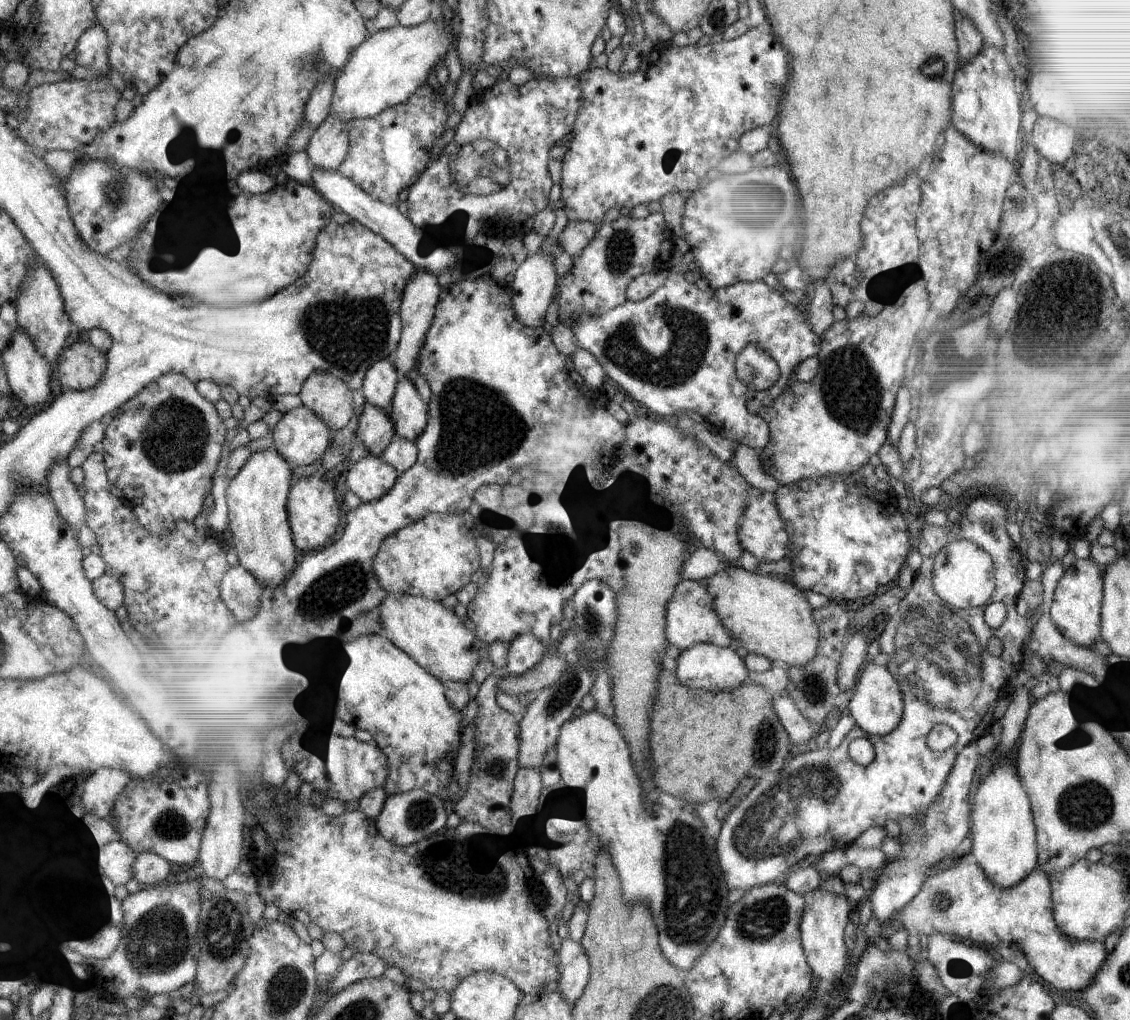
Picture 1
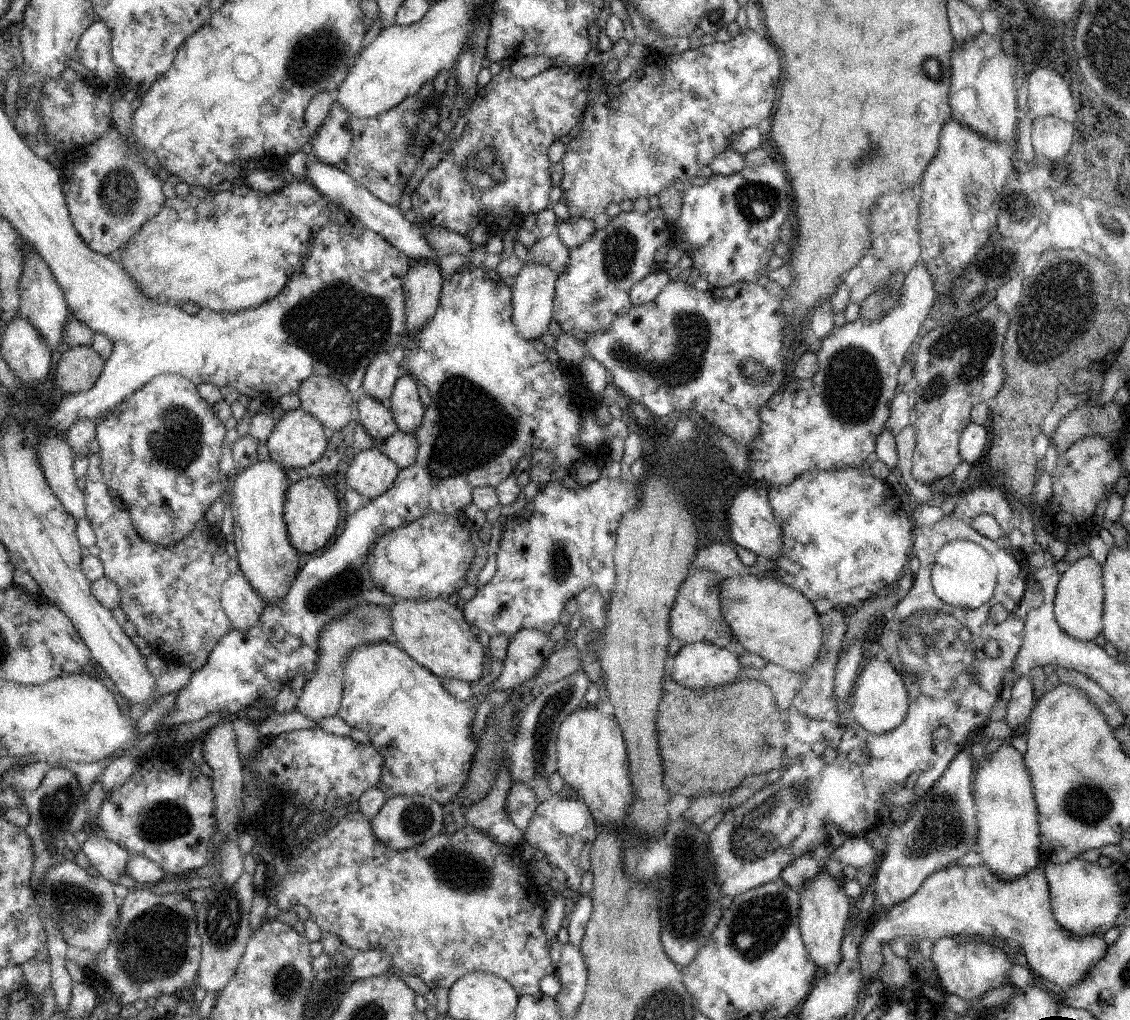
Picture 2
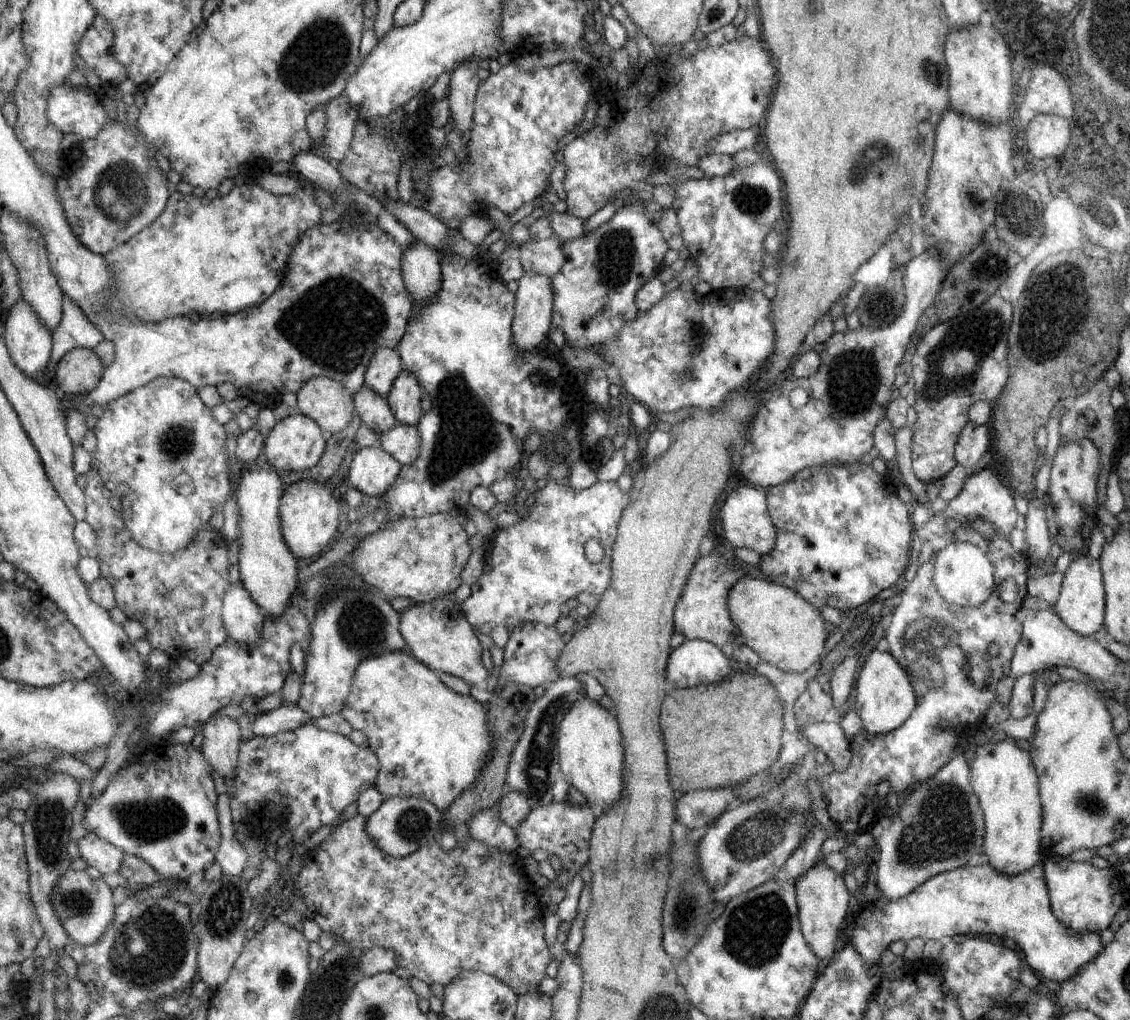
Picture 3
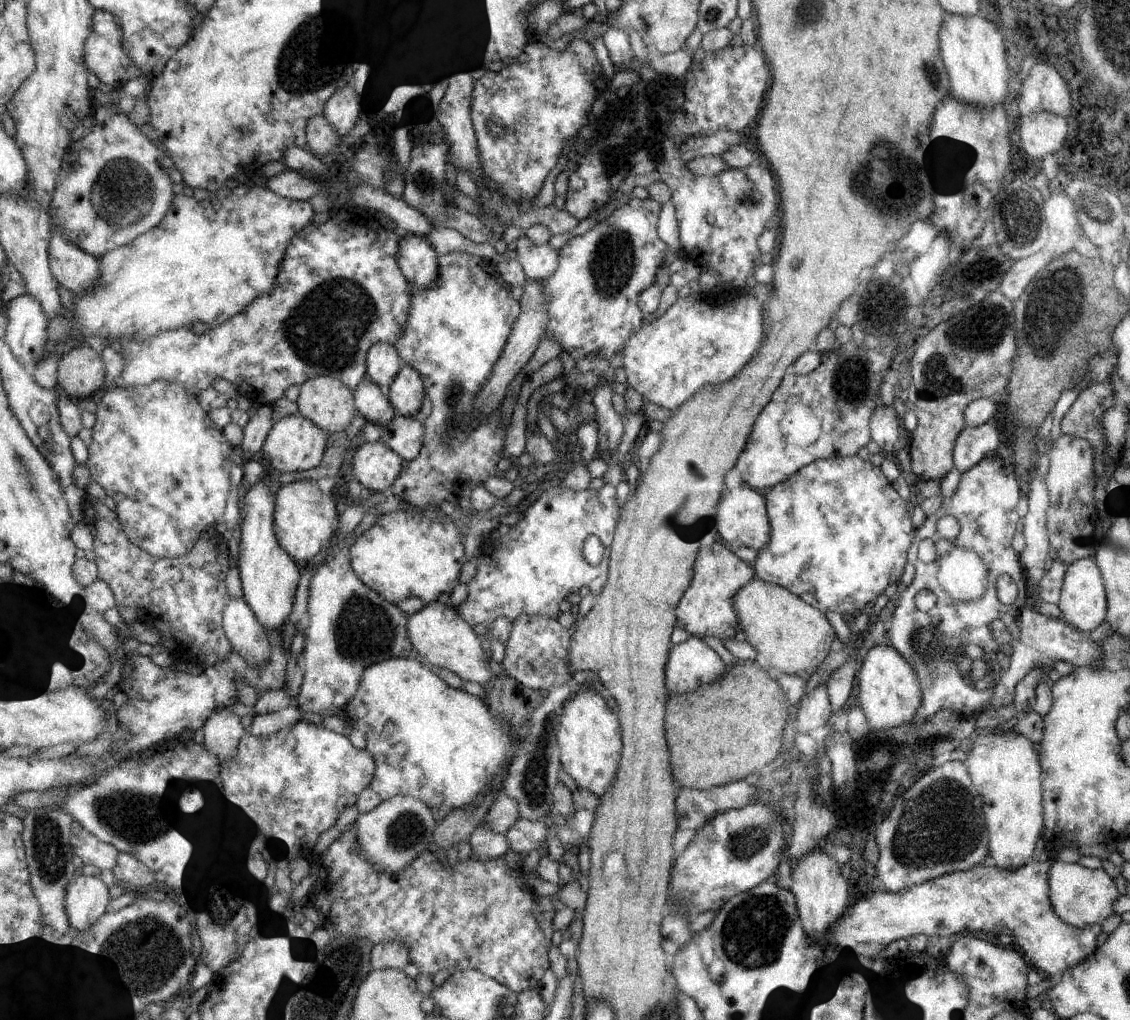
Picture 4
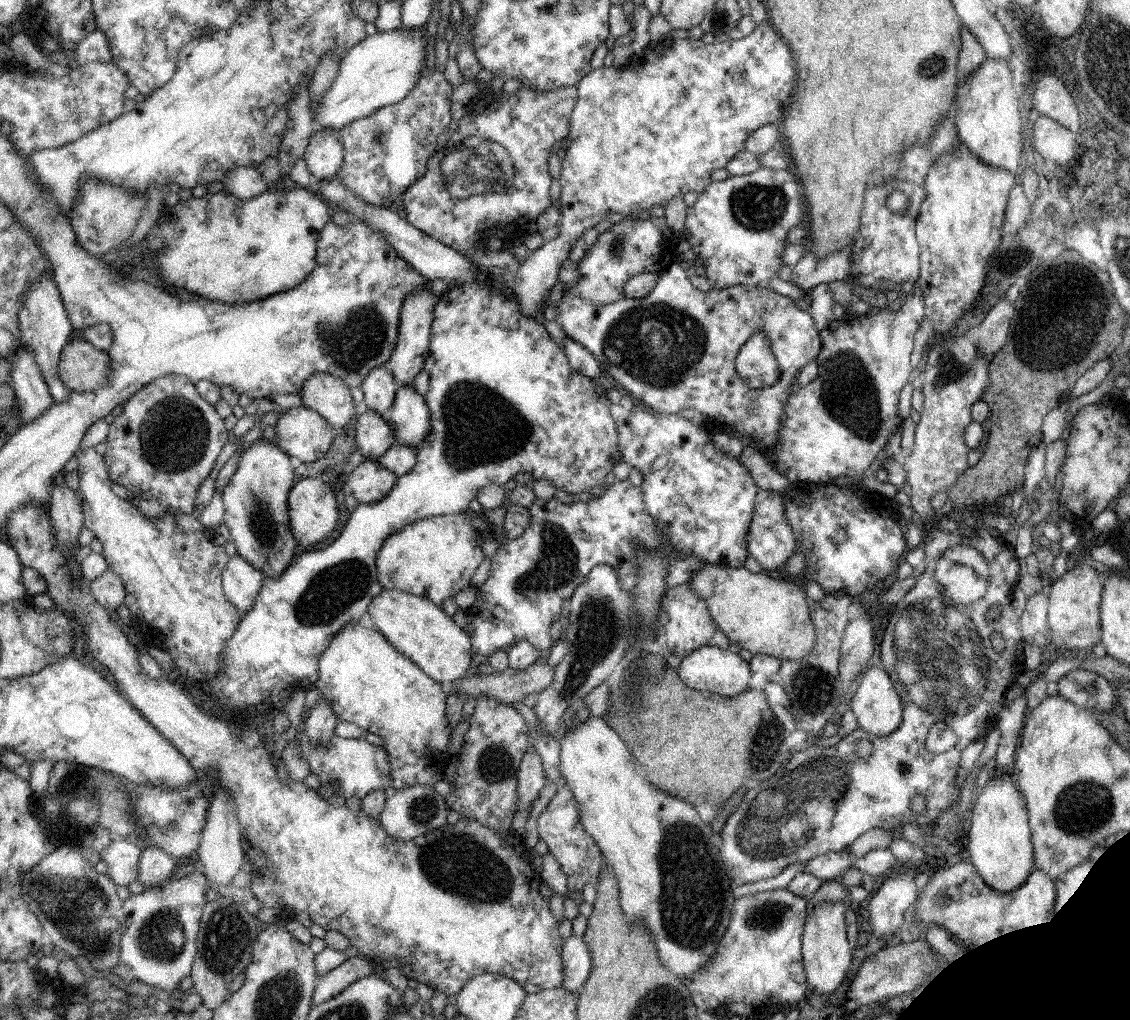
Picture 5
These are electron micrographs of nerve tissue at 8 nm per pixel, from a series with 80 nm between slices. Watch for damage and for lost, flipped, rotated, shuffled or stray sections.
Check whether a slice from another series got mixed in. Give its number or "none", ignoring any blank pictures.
none

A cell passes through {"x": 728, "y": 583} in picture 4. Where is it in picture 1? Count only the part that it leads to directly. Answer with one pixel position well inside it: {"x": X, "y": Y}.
{"x": 691, "y": 619}

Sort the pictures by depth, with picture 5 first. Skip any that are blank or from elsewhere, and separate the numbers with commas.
5, 1, 2, 3, 4

